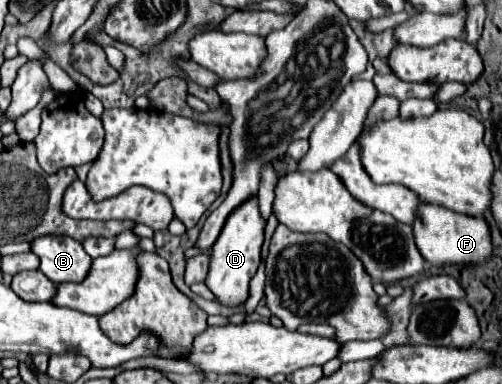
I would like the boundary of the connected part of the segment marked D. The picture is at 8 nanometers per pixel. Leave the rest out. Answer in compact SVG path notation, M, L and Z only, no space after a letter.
M257 196L247 198L239 204L227 218L217 242L211 252L211 266L205 284L217 296L217 300L225 306L239 306L249 298L249 282L261 264L261 246L265 236L267 220L261 216L257 206Z

